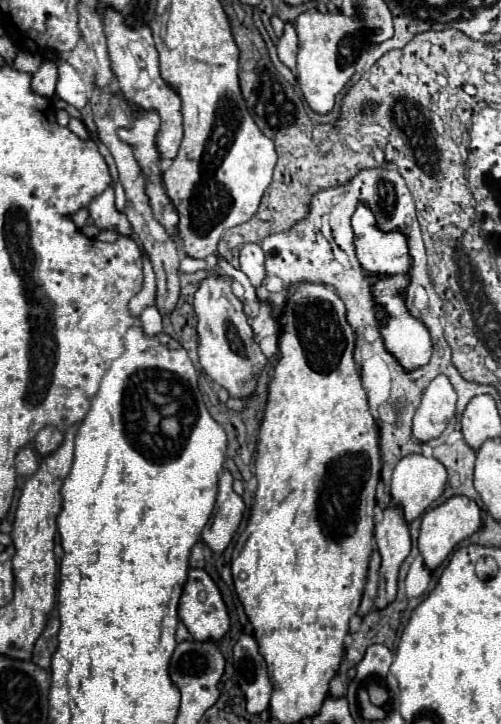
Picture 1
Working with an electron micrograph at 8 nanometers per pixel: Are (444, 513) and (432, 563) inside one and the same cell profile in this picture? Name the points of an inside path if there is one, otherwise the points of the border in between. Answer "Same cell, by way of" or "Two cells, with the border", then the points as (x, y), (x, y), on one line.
Same cell, by way of (436, 558)

